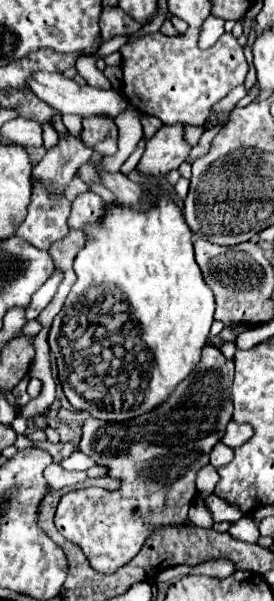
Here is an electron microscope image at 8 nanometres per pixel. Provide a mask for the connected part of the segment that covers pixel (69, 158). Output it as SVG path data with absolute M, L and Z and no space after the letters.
M66 132L66 136L60 136L58 144L46 150L44 160L34 166L32 176L40 178L40 182L58 194L62 194L64 184L72 180L72 176L78 172L78 168L88 162L92 156L92 148L88 148L80 136L74 136Z

